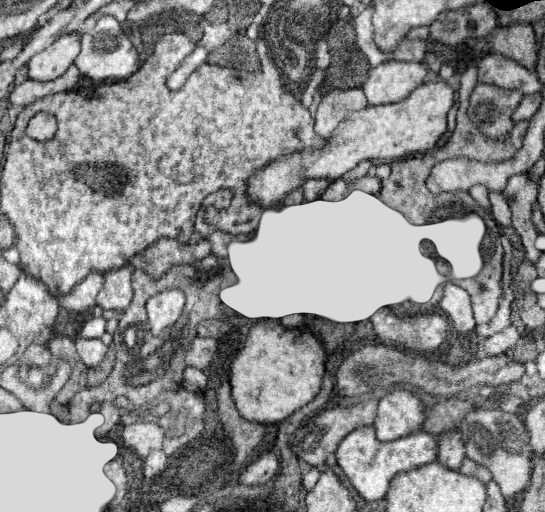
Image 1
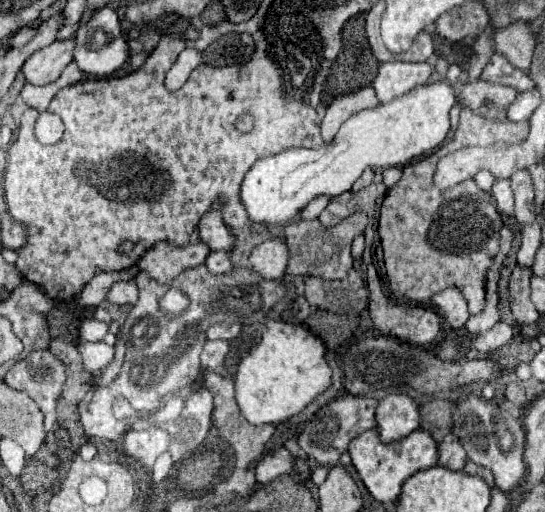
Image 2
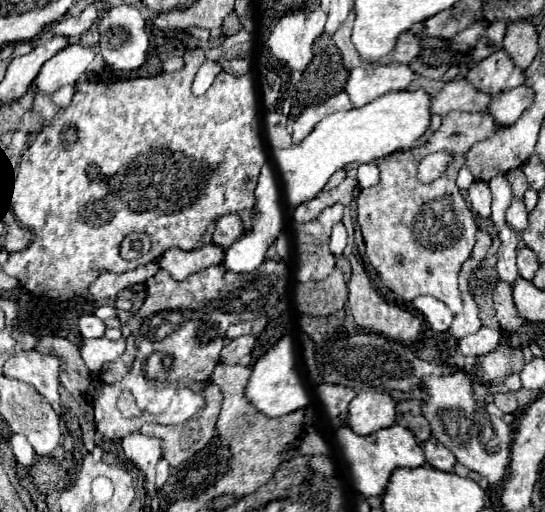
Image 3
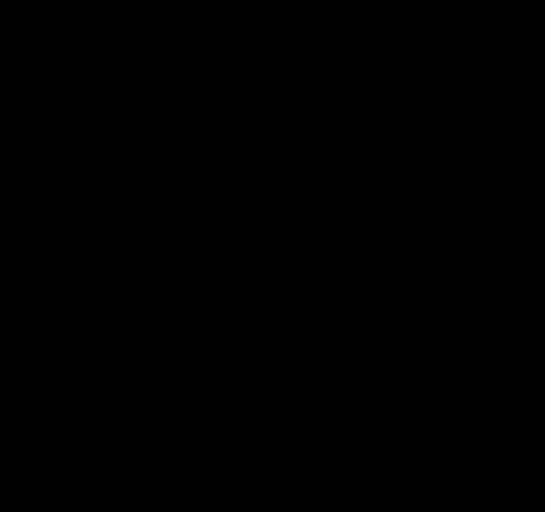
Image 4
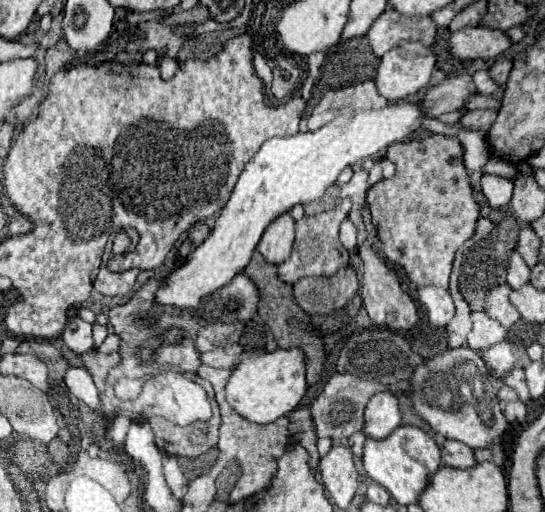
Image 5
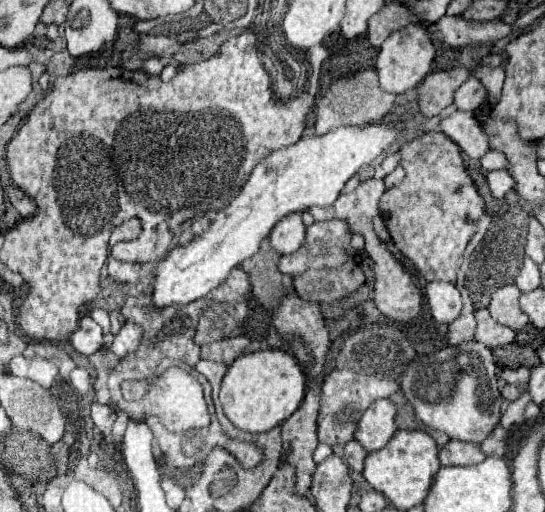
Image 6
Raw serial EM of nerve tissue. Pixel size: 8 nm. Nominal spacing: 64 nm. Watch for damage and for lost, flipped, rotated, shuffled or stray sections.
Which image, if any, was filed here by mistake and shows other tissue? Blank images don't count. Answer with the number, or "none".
none

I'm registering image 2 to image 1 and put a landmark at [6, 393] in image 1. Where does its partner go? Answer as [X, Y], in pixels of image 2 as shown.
[12, 396]

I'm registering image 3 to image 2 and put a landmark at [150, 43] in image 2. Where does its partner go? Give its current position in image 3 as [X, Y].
[178, 49]

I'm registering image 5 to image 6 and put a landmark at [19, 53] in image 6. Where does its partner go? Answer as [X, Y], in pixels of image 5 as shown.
[16, 46]

